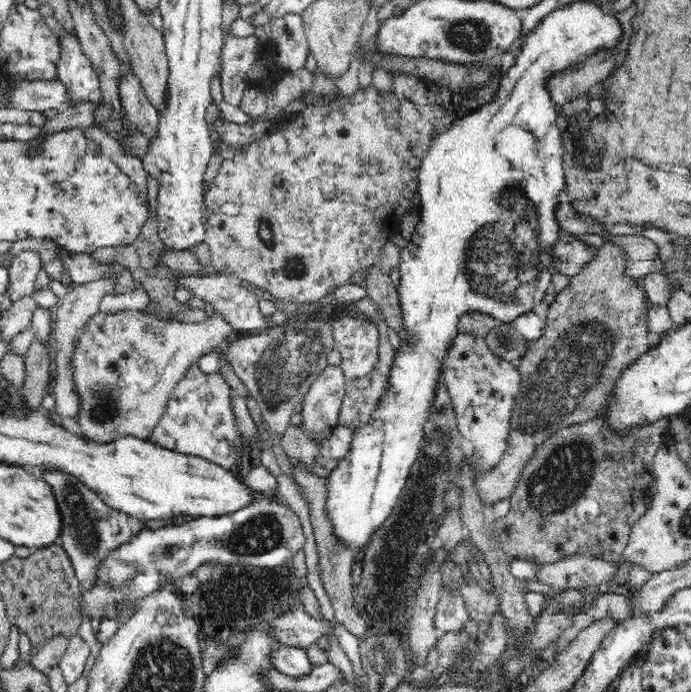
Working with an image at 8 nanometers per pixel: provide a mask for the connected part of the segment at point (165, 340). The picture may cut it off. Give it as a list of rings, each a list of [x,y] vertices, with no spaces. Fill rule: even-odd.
[[[138,310],[112,315],[99,311],[92,316],[77,338],[71,354],[72,380],[79,400],[77,422],[83,436],[96,443],[109,443],[130,435],[148,441],[154,426],[164,414],[168,400],[173,396],[174,388],[188,372],[189,365],[216,349],[223,340],[234,337],[234,327],[223,314],[216,312],[209,315],[206,321],[194,324],[165,322]]]

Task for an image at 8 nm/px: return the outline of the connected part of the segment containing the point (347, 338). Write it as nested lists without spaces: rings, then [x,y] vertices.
[[[344,316],[332,322],[334,348],[342,354],[342,369],[347,382],[366,378],[378,362],[378,329],[371,320]]]

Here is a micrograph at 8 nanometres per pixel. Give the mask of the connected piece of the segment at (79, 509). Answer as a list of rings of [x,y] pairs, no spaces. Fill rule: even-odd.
[[[44,467],[42,478],[54,489],[55,499],[62,511],[64,532],[60,536],[61,547],[72,561],[80,587],[89,587],[93,583],[97,566],[108,556],[108,552],[112,552],[117,545],[132,536],[132,530],[128,526],[128,515],[110,508],[92,489],[82,484],[71,473]]]

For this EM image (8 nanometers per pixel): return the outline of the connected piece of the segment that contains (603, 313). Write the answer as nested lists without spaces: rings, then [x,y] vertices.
[[[606,244],[598,248],[594,260],[583,266],[583,269],[570,278],[569,285],[562,291],[554,293],[545,309],[544,333],[536,340],[528,341],[528,350],[516,361],[520,371],[520,386],[517,389],[509,421],[508,441],[501,454],[496,468],[476,482],[475,494],[480,492],[484,502],[495,504],[502,498],[511,498],[514,494],[520,475],[535,454],[536,447],[556,431],[582,424],[596,418],[597,410],[605,402],[607,394],[613,388],[613,382],[628,368],[634,360],[648,350],[647,312],[649,301],[638,282],[633,277],[624,275],[627,260],[626,252],[617,244]]]

